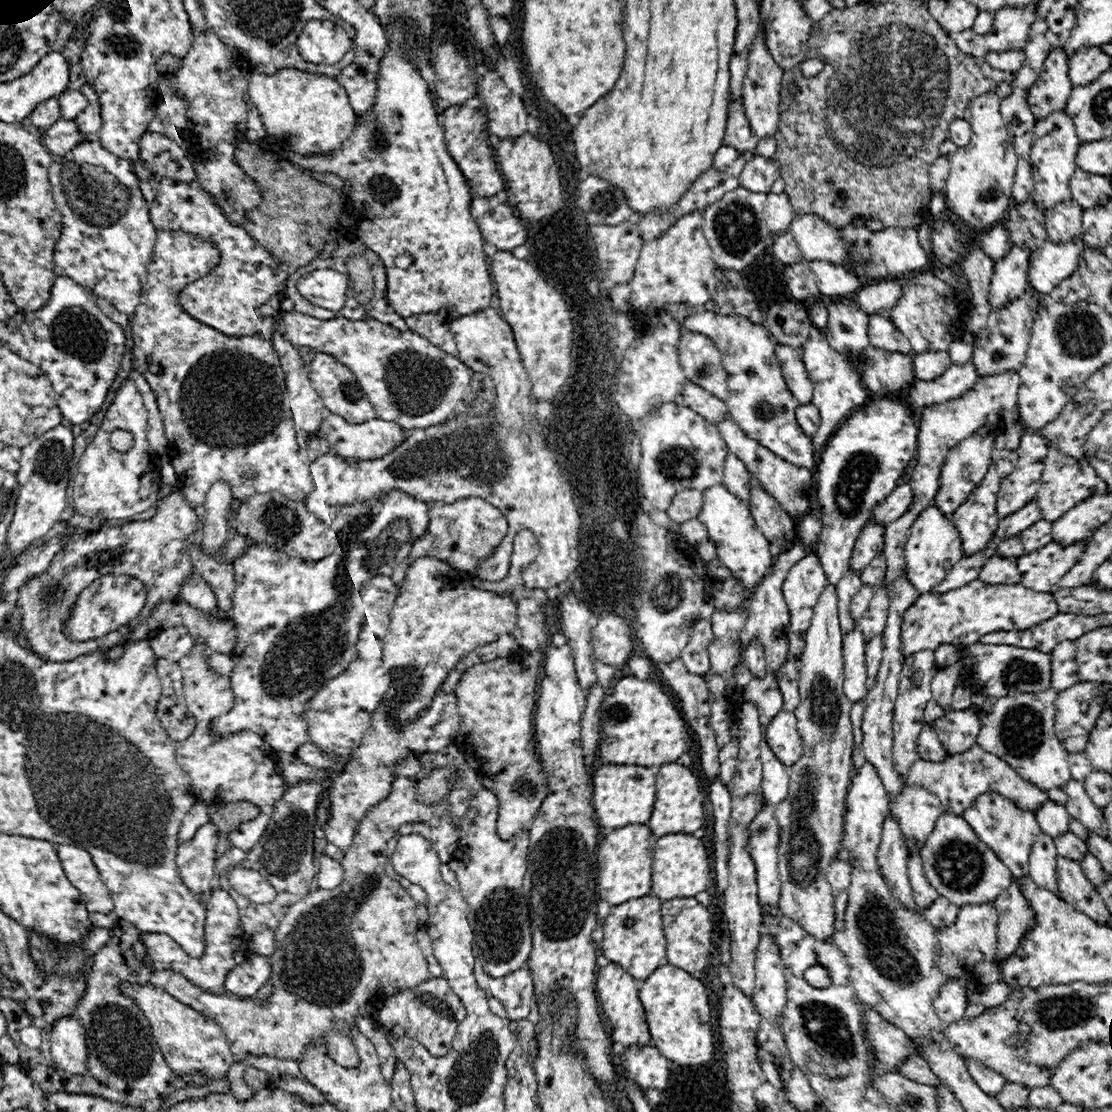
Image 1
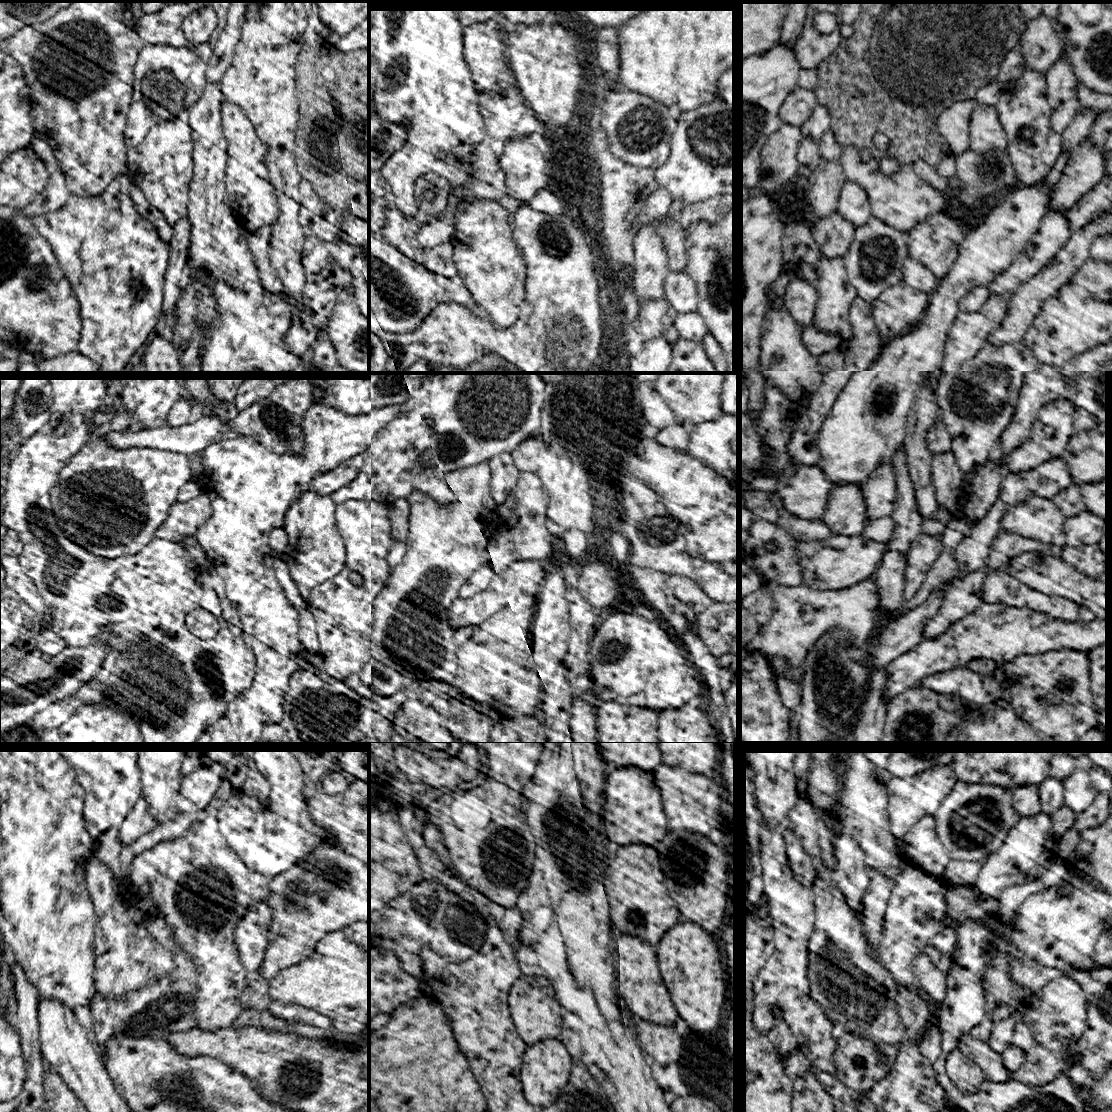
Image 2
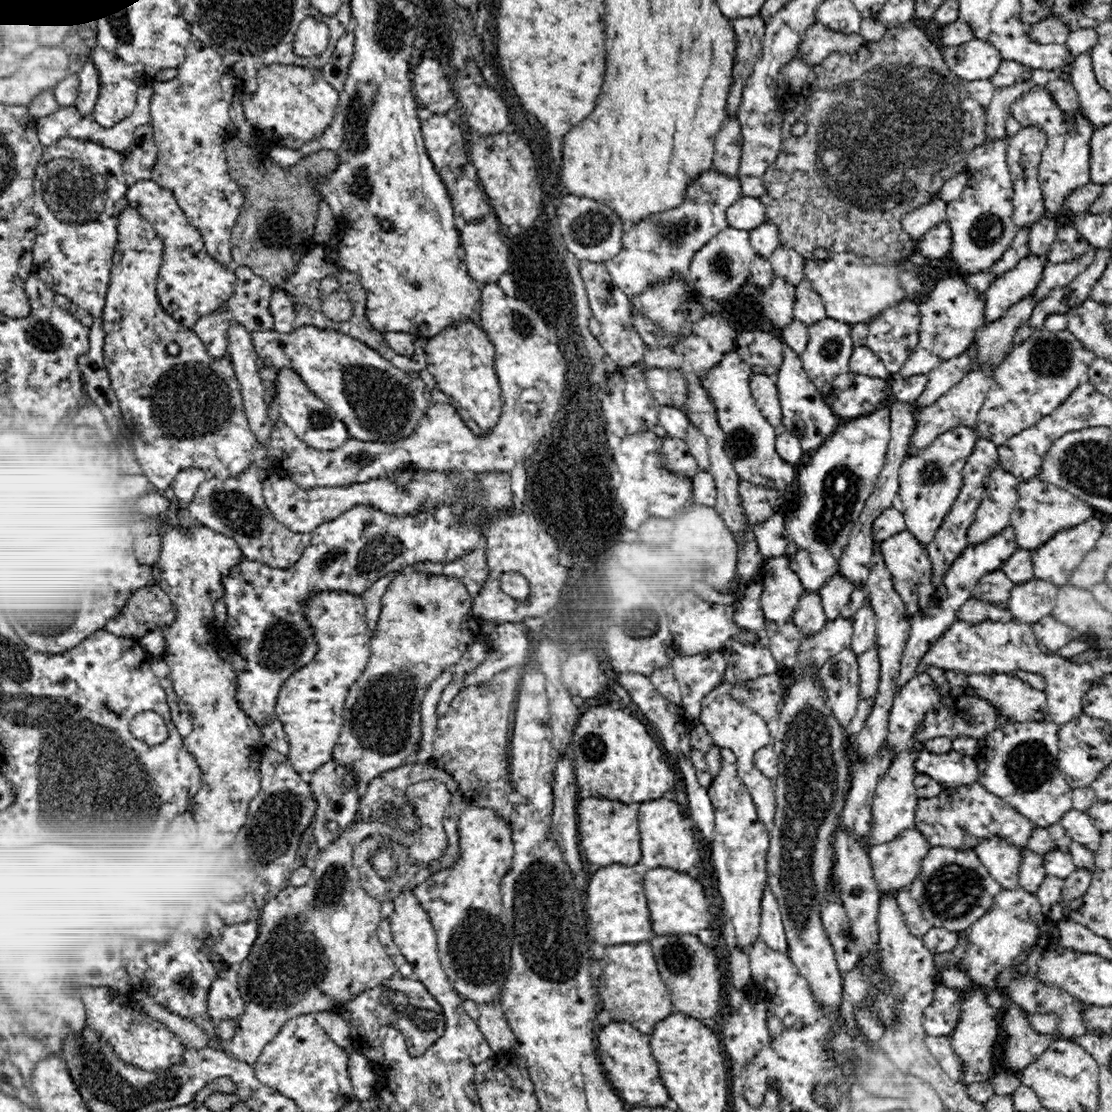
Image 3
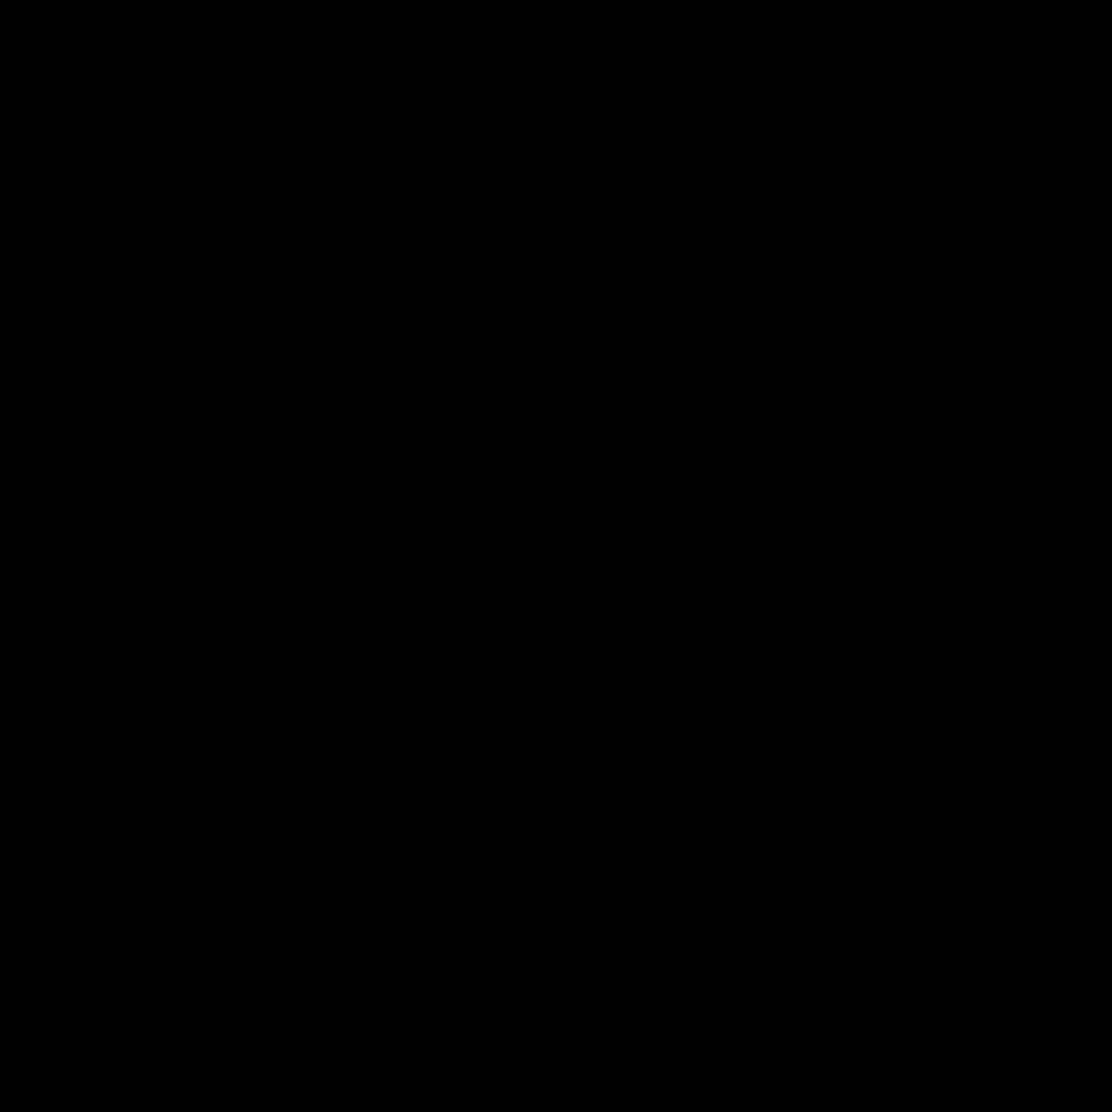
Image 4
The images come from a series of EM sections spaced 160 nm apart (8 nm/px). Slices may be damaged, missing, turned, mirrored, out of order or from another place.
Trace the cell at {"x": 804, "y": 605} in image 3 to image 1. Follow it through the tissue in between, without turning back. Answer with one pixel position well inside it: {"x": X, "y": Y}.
{"x": 812, "y": 817}

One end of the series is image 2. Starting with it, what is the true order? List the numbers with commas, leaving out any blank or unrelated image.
2, 3, 1

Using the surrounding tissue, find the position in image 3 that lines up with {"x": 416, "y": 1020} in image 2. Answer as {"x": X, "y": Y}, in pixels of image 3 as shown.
{"x": 389, "y": 1110}

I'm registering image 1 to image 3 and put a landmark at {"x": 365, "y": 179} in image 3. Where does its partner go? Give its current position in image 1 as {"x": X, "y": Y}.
{"x": 391, "y": 171}

